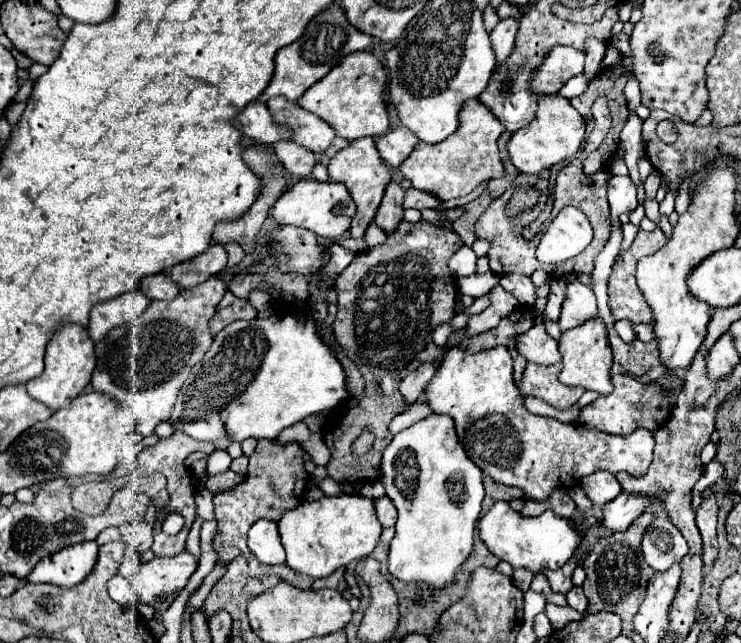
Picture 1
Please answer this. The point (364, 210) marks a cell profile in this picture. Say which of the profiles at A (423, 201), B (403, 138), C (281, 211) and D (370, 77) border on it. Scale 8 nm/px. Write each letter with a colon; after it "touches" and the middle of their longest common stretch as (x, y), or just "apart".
A: apart
B: touches (380, 155)
C: touches (351, 199)
D: touches (363, 137)

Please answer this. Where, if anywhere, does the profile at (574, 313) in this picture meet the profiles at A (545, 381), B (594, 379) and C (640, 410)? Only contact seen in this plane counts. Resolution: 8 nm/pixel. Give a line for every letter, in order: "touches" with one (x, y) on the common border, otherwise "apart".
A: apart
B: touches (581, 324)
C: apart

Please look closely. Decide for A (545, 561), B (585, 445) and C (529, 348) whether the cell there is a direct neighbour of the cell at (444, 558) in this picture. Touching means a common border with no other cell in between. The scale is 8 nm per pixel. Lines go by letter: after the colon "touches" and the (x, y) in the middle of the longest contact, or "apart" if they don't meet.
A: touches (476, 522)
B: touches (460, 442)
C: apart

